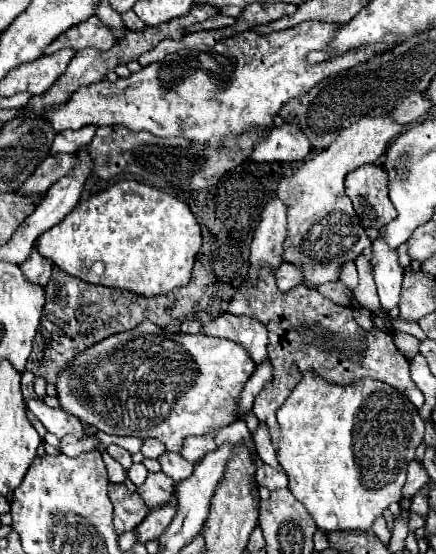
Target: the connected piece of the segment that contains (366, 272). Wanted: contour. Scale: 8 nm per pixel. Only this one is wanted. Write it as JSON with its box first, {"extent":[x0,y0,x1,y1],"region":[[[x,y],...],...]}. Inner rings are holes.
{"extent":[354,262,382,312],"region":[[[356,262],[356,268],[358,268],[358,286],[354,288],[354,300],[358,306],[370,310],[370,312],[380,312],[382,306],[380,306],[380,300],[378,300],[378,294],[376,294],[376,284],[374,284],[374,278],[372,278],[372,266],[370,262]]]}

